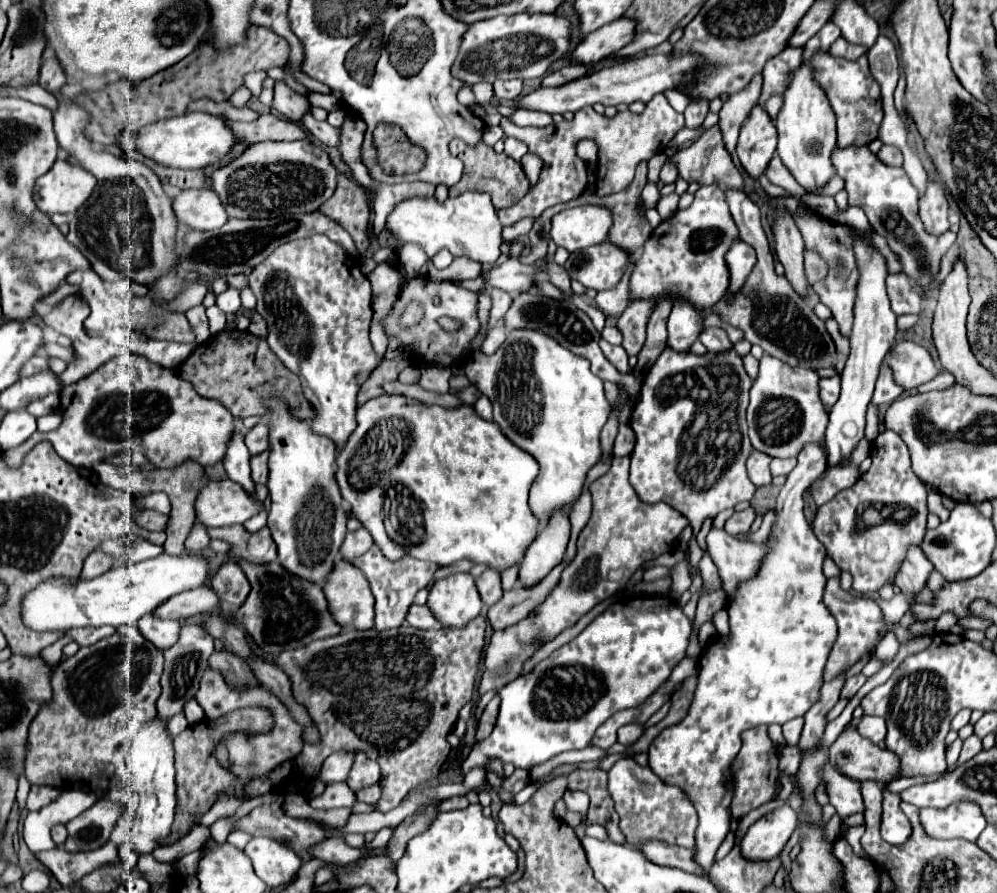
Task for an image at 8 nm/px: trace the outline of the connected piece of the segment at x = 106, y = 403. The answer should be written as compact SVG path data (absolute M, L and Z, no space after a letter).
M125 353L119 357L113 357L101 369L91 373L89 377L61 389L61 405L59 413L63 417L59 429L51 433L33 433L25 443L21 443L15 449L5 451L5 459L9 465L17 467L21 465L23 457L41 441L49 441L53 449L57 451L59 457L63 457L67 463L77 465L77 467L89 467L93 461L103 461L107 455L125 451L125 441L129 439L131 445L141 451L151 465L161 467L161 469L175 469L183 461L197 461L203 467L215 465L223 461L225 457L225 447L229 445L229 437L237 431L235 427L235 417L225 409L219 401L201 397L189 381L181 379L175 371L161 367L143 355L135 353Z

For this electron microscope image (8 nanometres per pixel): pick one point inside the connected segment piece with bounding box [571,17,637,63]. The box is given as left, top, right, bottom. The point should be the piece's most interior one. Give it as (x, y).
(610, 38)

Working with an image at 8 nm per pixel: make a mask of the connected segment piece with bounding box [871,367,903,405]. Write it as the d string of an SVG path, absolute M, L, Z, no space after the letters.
M881 367L881 373L879 373L879 379L877 379L871 403L873 405L891 405L901 393L903 393L903 389L893 381L891 371Z

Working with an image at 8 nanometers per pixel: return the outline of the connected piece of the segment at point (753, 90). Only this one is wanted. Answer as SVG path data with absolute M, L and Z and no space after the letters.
M761 75L753 77L753 81L747 85L747 89L731 95L723 103L723 109L719 111L719 129L723 135L725 149L731 155L735 155L735 143L739 137L739 129L745 123L751 107L757 103L757 99L761 95L761 85L763 85L763 77Z

